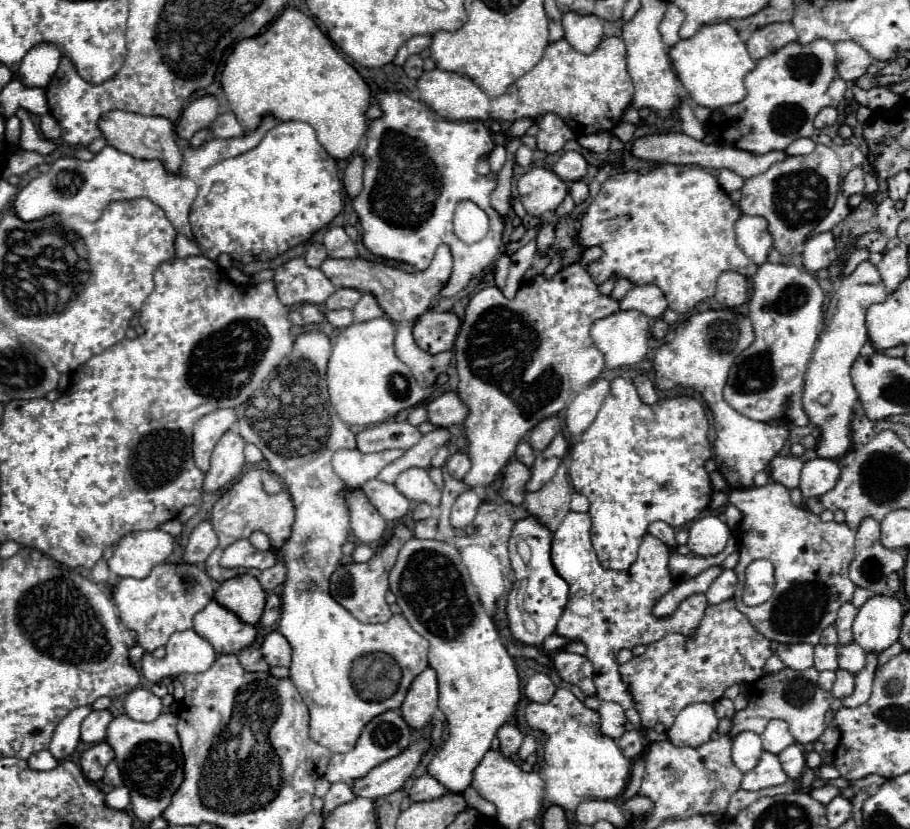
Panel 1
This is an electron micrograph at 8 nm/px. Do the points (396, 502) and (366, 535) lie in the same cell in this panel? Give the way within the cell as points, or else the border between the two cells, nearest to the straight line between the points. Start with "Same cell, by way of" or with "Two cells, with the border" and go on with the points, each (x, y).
Two cells, with the border (360, 488), (369, 499), (369, 502), (373, 504), (379, 511), (379, 514), (390, 525)

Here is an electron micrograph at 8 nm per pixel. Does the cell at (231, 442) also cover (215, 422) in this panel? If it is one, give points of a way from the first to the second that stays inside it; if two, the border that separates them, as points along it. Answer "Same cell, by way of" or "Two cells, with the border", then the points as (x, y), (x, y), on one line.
Two cells, with the border (205, 473), (209, 471), (213, 450), (221, 436), (224, 436), (225, 432), (228, 432), (230, 429), (236, 428)

